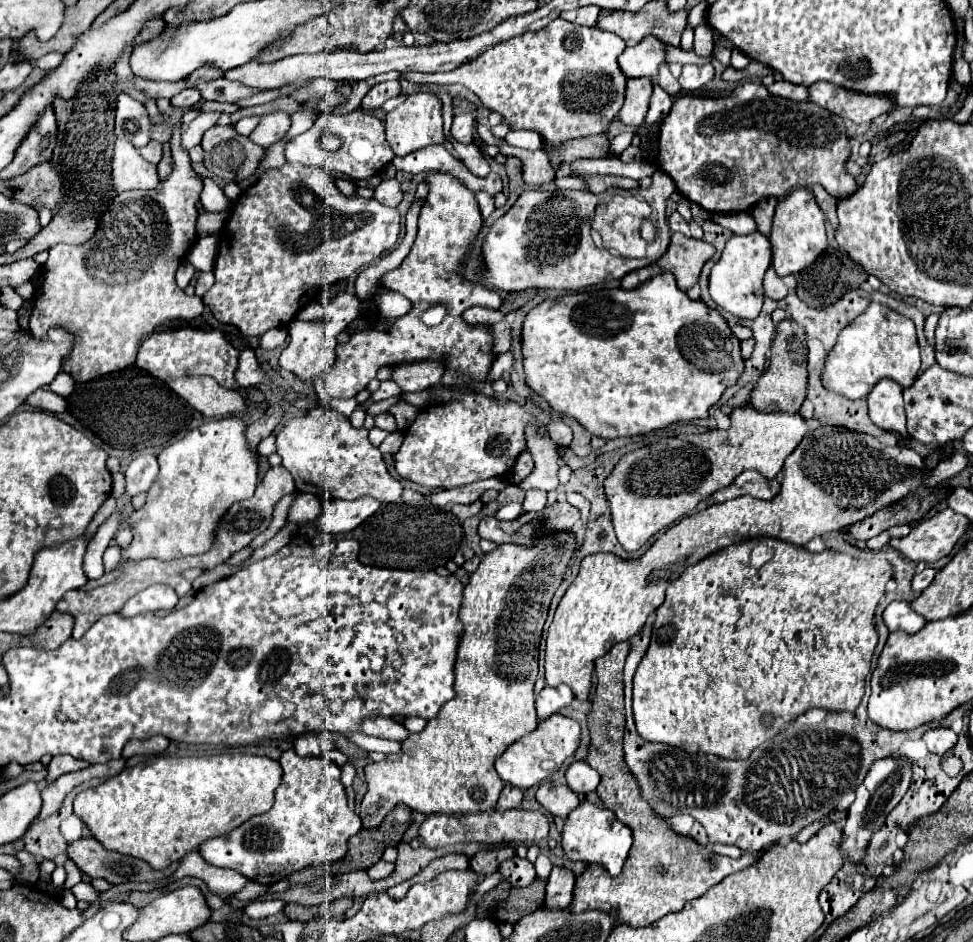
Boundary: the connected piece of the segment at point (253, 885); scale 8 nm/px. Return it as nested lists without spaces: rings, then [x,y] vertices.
[[[249,880],[247,886],[239,892],[239,900],[245,902],[251,902],[257,899],[259,896],[264,895],[269,890],[269,886],[259,884],[253,880]]]

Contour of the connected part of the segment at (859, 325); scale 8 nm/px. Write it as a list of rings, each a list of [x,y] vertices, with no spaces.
[[[869,304],[867,310],[849,322],[837,338],[837,344],[827,354],[827,364],[821,374],[821,382],[829,392],[845,398],[867,398],[871,388],[881,378],[891,378],[901,386],[911,386],[919,372],[919,344],[915,336],[915,324],[891,310],[885,304]]]

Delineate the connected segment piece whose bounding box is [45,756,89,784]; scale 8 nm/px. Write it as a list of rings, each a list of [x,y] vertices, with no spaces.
[[[55,756],[55,758],[51,760],[51,764],[49,764],[49,774],[47,774],[45,782],[51,784],[51,782],[55,782],[59,776],[69,774],[69,772],[77,772],[77,770],[83,770],[83,768],[87,768],[87,766],[89,766],[89,762],[77,760],[77,758],[73,758],[73,756]]]

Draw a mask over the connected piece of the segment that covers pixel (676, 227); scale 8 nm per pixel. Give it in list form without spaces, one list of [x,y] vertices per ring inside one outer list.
[[[673,212],[673,214],[669,216],[669,228],[671,228],[671,232],[681,232],[681,234],[685,234],[685,236],[691,236],[689,224],[679,216],[679,212]]]

